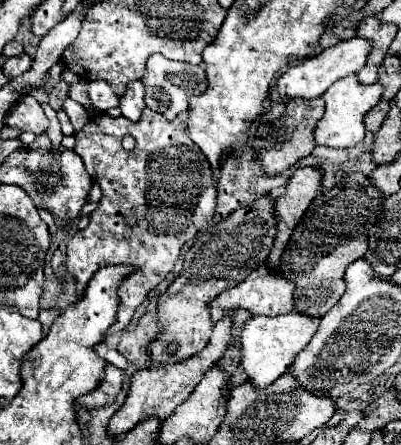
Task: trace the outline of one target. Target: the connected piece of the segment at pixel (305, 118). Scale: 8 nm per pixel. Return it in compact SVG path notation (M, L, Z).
M297 98L297 100L289 100L285 104L285 110L283 110L281 118L257 126L251 146L255 150L255 158L261 164L263 176L281 174L287 168L291 168L295 162L299 162L301 158L305 158L305 156L309 156L313 152L313 148L315 148L313 126L317 124L321 114L325 112L323 106L325 106L323 98L313 98L313 100Z

